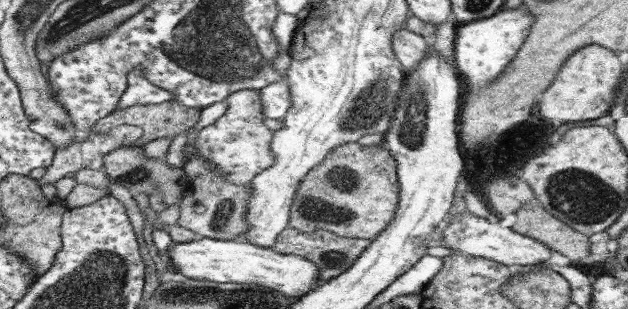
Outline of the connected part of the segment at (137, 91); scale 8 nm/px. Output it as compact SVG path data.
M136 67L128 74L127 90L121 95L116 109L134 104L162 103L172 101L174 94L151 84L145 77L142 68Z

